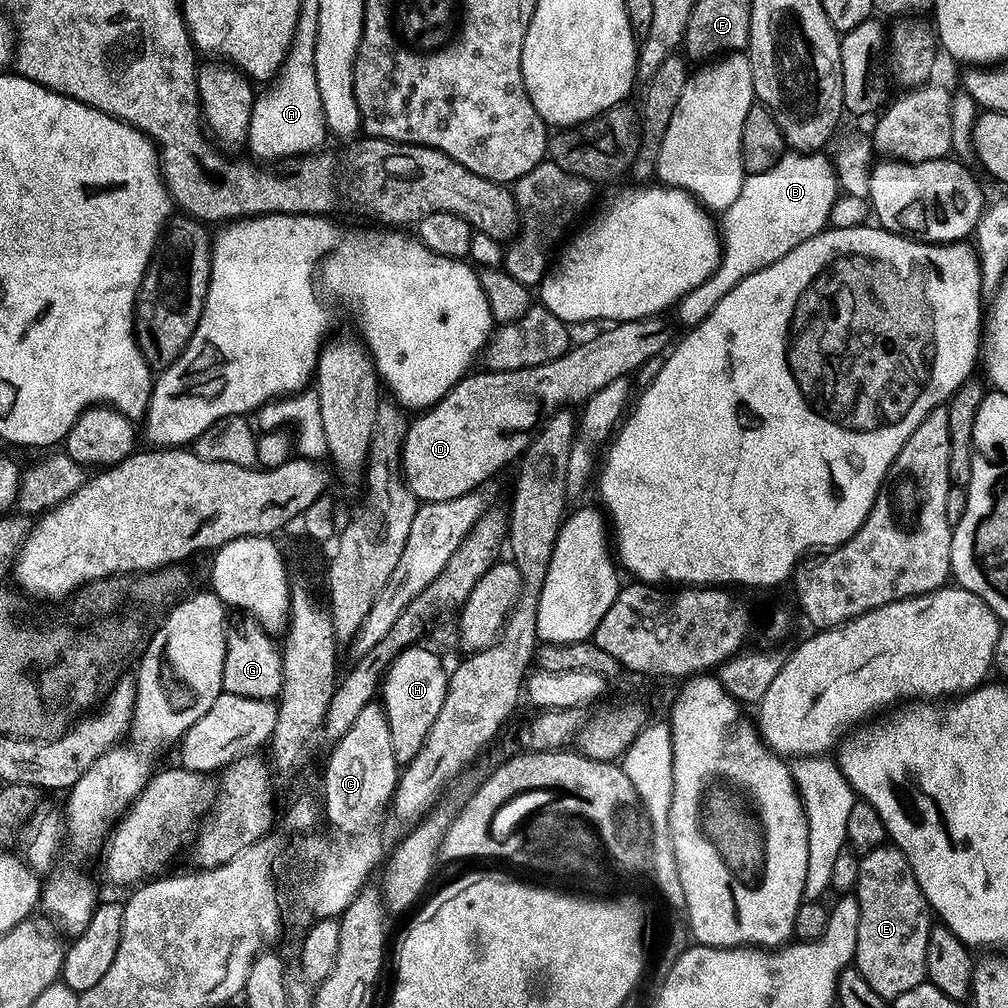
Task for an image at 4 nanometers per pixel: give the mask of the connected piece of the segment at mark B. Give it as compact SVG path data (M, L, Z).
M852 132L846 135L838 144L834 154L836 172L832 169L831 162L824 157L823 153L788 152L778 163L770 166L770 170L753 176L745 175L744 185L738 194L738 198L734 198L734 202L729 208L724 209L722 213L724 224L722 220L720 265L716 267L716 272L705 284L698 285L690 294L690 300L696 303L695 319L697 321L705 320L714 310L714 306L718 306L720 299L734 285L742 282L750 274L762 270L766 265L778 262L778 258L790 254L790 250L794 250L794 246L806 242L806 238L810 238L829 227L831 208L838 197L836 176L840 179L840 184L844 187L842 189L845 193L867 197L870 190L870 174L872 173L870 163L868 164L868 152L870 153L869 135L866 132Z

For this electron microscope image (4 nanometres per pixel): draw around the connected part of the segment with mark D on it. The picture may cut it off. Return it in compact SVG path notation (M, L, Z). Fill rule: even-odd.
M663 315L647 316L644 320L625 320L623 322L616 322L611 325L612 328L609 332L604 332L601 336L596 336L593 340L588 340L585 344L569 347L568 351L563 352L558 358L554 358L550 362L545 364L539 364L538 366L530 366L529 368L519 368L513 372L497 372L495 370L483 370L475 376L475 374L469 374L460 380L452 389L445 394L445 396L433 404L431 408L423 409L419 413L420 416L417 420L413 419L408 425L408 433L405 436L404 449L403 449L403 477L405 483L408 484L408 488L417 497L420 502L435 502L437 500L453 500L459 496L464 496L468 492L477 491L481 487L480 484L483 480L491 478L495 472L500 472L508 463L515 461L517 458L524 455L524 451L527 450L528 444L532 441L534 433L539 429L542 421L545 419L546 414L553 412L559 412L565 406L572 406L572 403L583 402L589 400L594 393L598 390L602 390L602 386L606 386L610 382L627 377L627 372L632 372L635 368L643 366L647 360L652 360L660 351L663 353L665 349L669 347L668 344L668 324L664 321Z

